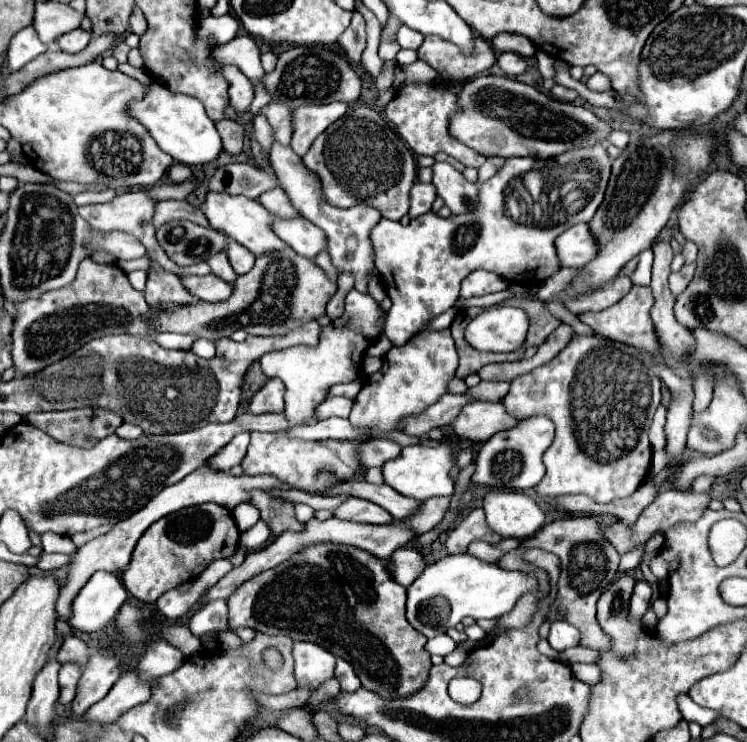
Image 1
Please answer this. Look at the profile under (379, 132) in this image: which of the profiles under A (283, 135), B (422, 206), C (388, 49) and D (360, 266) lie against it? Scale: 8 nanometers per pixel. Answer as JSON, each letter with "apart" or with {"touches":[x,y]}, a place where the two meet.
{"A":"apart","B":{"touches":[409,198]},"C":"apart","D":{"touches":[328,201]}}

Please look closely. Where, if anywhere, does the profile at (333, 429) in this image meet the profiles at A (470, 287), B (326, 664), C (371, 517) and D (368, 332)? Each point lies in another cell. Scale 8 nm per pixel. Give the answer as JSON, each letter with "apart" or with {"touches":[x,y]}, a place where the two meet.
{"A":"apart","B":"apart","C":"apart","D":{"touches":[302,425]}}

